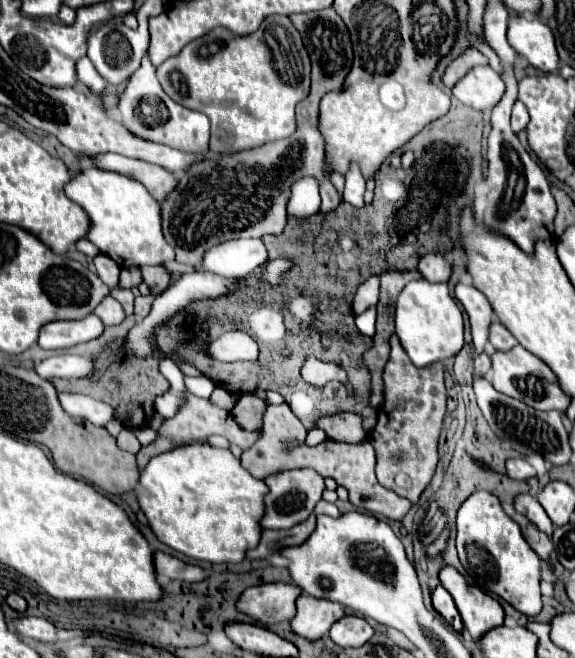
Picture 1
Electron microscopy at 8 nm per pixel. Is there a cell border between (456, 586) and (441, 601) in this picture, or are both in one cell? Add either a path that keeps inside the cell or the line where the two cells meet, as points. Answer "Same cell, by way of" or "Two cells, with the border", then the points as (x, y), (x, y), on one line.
Two cells, with the border (440, 583), (453, 597), (459, 609), (460, 617)

